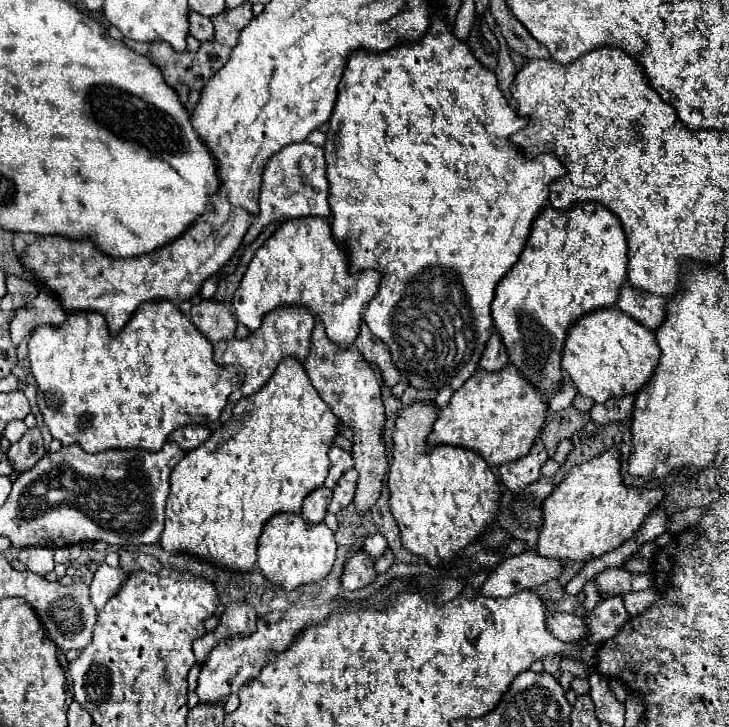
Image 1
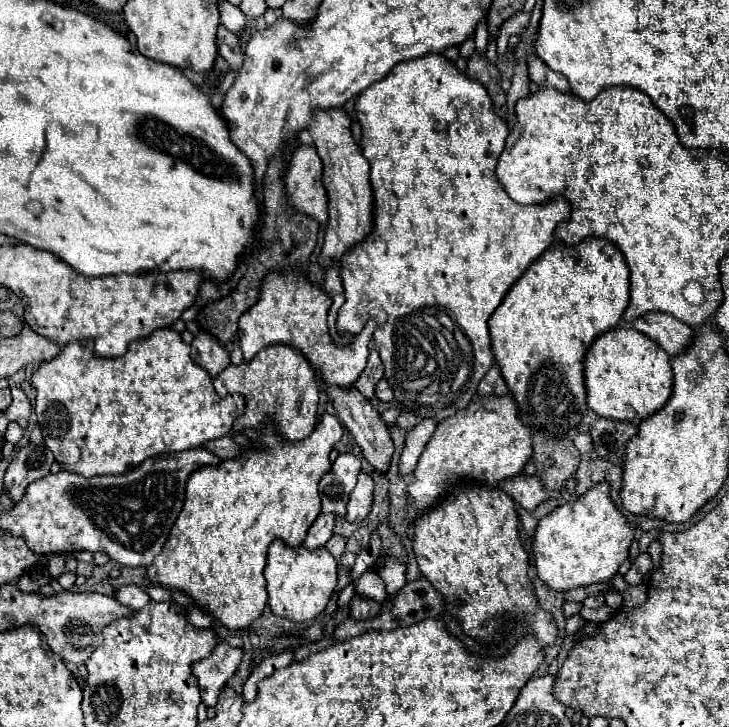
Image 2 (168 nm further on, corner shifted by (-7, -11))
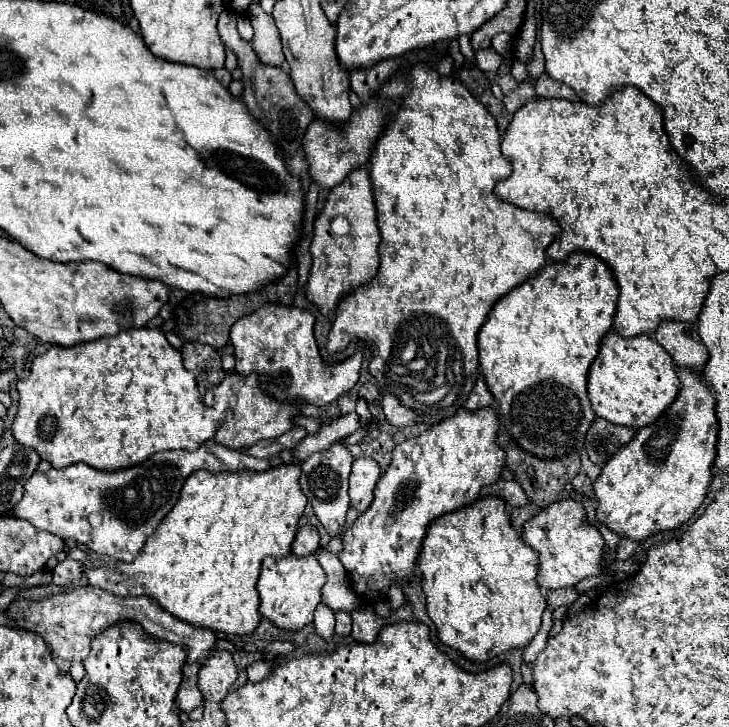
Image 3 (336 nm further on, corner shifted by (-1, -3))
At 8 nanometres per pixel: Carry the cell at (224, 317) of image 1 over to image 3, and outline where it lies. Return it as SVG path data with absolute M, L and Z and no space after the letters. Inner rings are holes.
M186 342L182 348L184 366L196 374L200 388L212 388L224 378L220 354L216 348L198 342Z

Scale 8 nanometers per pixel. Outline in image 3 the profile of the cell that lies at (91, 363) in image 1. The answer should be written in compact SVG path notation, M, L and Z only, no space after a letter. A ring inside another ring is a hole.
M132 328L118 336L70 348L52 346L34 358L30 376L20 380L16 388L20 392L20 408L12 424L14 438L24 446L36 448L42 460L48 460L54 468L66 468L76 462L98 470L130 468L160 450L194 450L198 444L212 440L218 430L218 422L206 416L208 408L194 374L184 368L180 350L166 340L160 328Z

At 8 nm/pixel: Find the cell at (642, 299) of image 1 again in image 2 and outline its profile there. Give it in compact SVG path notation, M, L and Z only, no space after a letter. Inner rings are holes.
M648 312L640 316L634 320L634 328L660 344L670 356L684 352L684 348L688 348L694 338L694 330L690 326L662 312Z

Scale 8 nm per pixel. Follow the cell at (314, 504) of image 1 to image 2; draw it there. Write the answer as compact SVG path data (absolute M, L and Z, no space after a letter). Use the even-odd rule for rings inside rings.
M320 514L316 518L316 522L310 526L308 536L306 536L302 546L308 550L316 550L316 548L324 546L332 536L332 528L334 528L334 518L328 514Z

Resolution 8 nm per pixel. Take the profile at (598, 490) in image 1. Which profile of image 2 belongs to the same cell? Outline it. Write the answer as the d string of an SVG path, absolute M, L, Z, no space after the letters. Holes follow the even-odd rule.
M600 484L600 488L592 488L578 500L558 506L538 522L532 544L536 574L556 592L608 582L628 558L634 532L636 528L626 522L610 500L608 484Z

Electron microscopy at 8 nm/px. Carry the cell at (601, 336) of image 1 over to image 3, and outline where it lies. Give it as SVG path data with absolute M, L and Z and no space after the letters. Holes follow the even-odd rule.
M610 330L602 338L600 352L588 372L588 398L596 416L634 430L656 420L676 398L678 386L674 360L646 334L624 338L616 330Z

